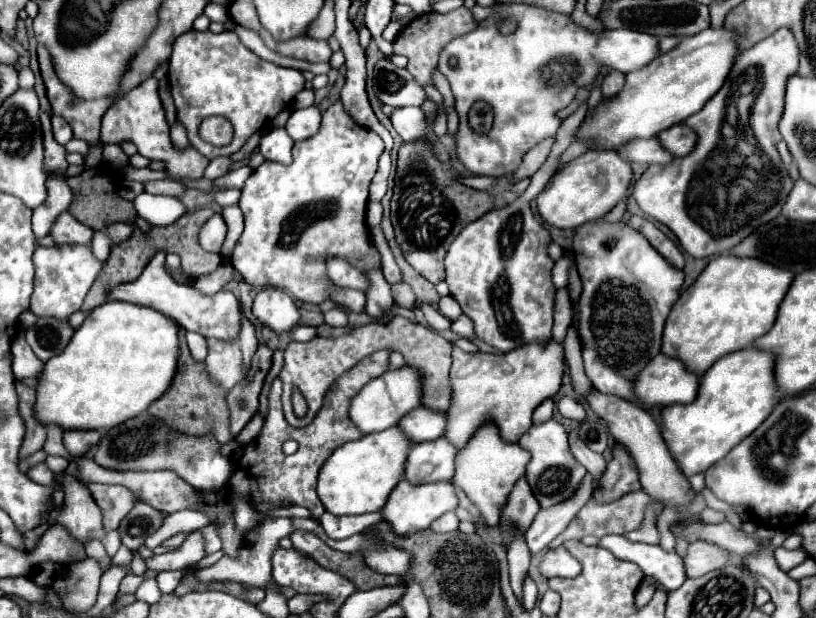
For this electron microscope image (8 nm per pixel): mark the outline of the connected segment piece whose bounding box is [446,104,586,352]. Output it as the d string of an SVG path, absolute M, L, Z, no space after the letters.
M586 104L580 106L570 118L566 118L562 122L562 126L556 134L556 144L552 146L552 152L550 152L548 160L532 176L532 182L530 182L528 190L516 202L512 202L506 208L494 208L488 214L484 214L482 218L478 218L476 222L468 224L458 234L458 238L452 242L452 246L448 248L448 254L446 254L446 284L450 288L450 294L458 300L462 312L474 322L476 336L480 340L484 340L486 344L494 346L500 352L510 352L512 348L524 346L524 344L534 342L534 340L546 342L552 336L552 314L554 314L554 296L556 296L556 288L554 288L552 278L550 278L550 270L554 266L554 260L548 256L548 246L552 244L552 236L534 218L528 202L544 190L548 180L558 170L560 154L574 142L574 130L582 124L584 116L586 116Z

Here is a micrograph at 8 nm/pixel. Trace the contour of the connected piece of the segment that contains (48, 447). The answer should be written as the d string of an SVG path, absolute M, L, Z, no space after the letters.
M50 424L50 426L48 426L48 440L46 440L46 444L44 444L44 450L46 450L48 454L64 456L66 460L70 460L70 458L72 458L72 454L70 454L70 452L64 448L62 434L64 434L64 430L62 430L60 426Z

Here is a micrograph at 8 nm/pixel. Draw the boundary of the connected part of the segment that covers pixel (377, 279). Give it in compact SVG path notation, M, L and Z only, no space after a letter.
M380 270L366 272L366 276L370 278L370 290L366 292L366 312L376 320L380 320L384 312L388 312L394 304L390 294L390 284L384 280Z

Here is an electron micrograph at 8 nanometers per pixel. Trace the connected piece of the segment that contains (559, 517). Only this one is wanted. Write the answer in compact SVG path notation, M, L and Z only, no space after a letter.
M588 474L582 482L582 486L576 490L576 494L562 502L556 504L548 510L540 510L536 514L536 520L532 522L532 526L526 532L526 546L530 550L530 554L538 554L544 548L548 548L548 544L564 532L564 528L570 524L570 520L576 516L576 512L590 500L592 496L592 476Z

